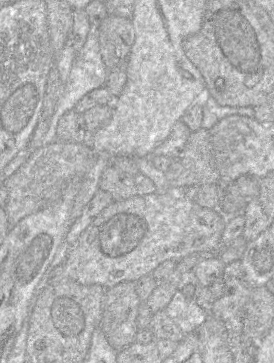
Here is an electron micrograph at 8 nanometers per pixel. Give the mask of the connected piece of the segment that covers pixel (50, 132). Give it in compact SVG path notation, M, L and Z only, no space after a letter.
M91 25L86 41L76 54L68 78L62 85L61 95L40 146L57 140L56 128L59 119L69 110L74 109L84 95L103 87L108 71L99 50L97 26Z

